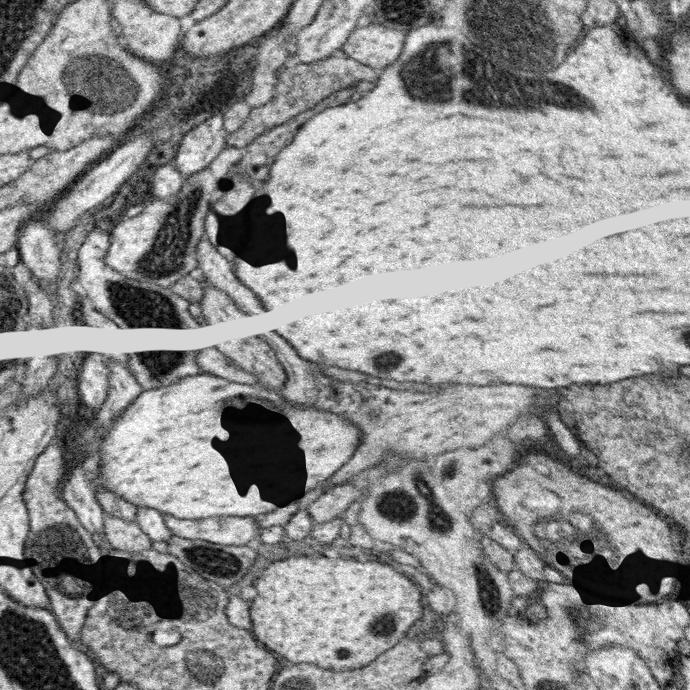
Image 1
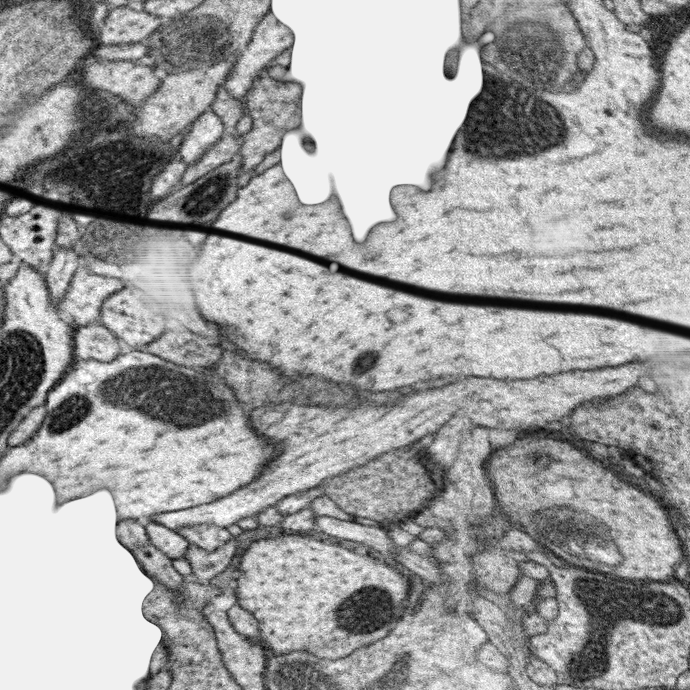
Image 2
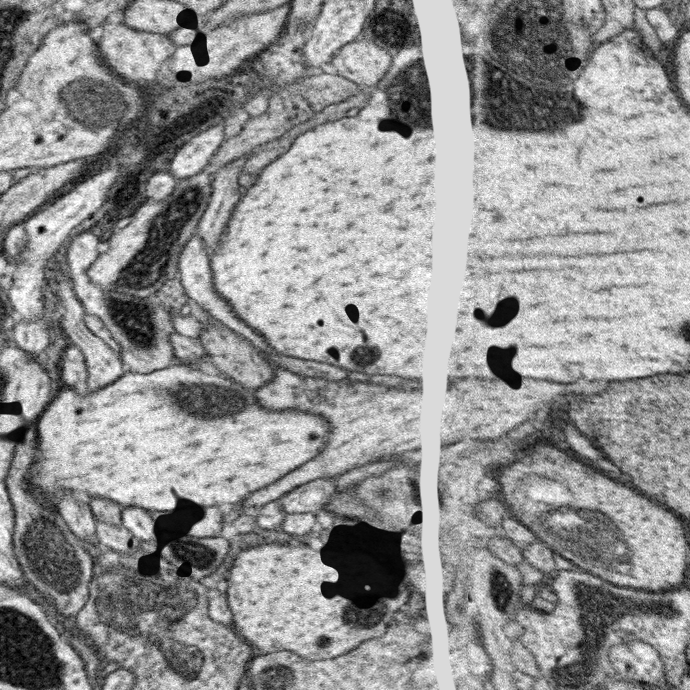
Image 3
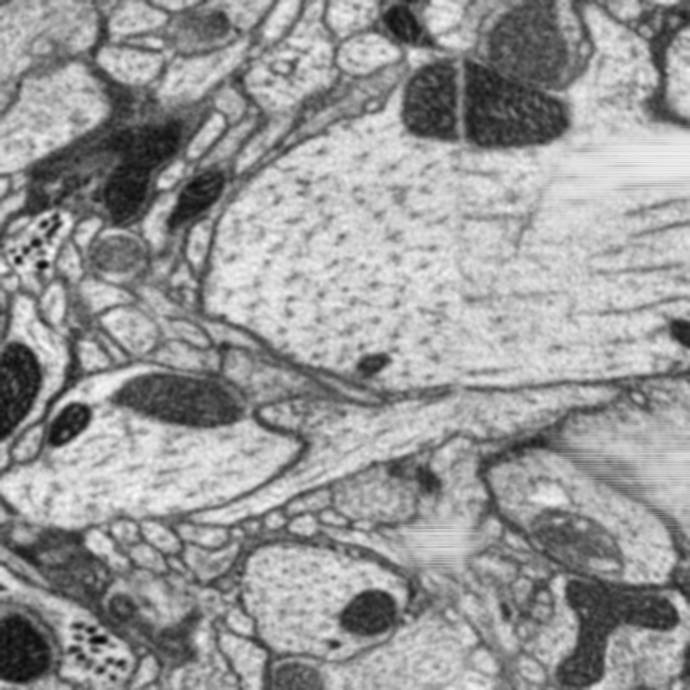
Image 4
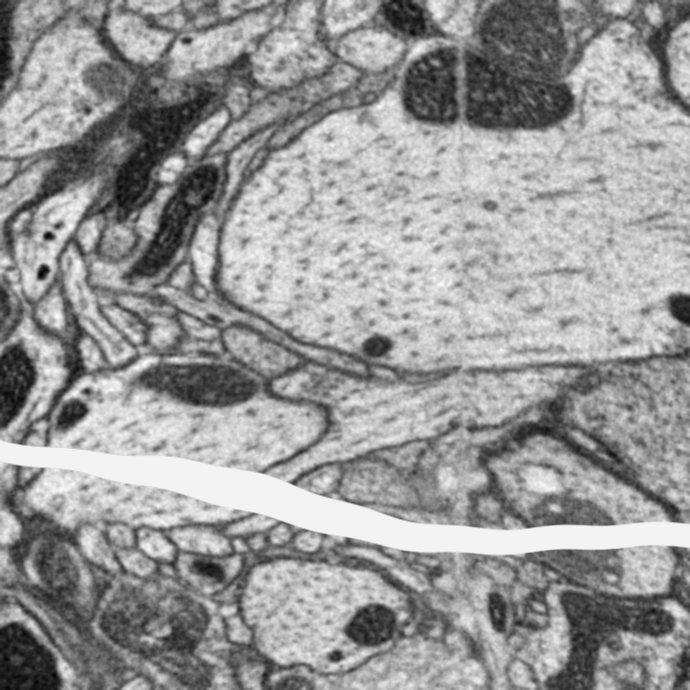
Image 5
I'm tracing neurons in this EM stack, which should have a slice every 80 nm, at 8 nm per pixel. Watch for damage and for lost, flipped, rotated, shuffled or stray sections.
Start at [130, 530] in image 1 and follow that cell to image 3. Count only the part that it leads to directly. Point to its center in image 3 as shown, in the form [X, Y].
[118, 539]

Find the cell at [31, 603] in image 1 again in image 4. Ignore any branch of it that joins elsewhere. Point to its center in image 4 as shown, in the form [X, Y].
[28, 368]

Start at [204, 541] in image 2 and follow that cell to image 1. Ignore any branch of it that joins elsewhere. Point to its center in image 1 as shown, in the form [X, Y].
[224, 531]

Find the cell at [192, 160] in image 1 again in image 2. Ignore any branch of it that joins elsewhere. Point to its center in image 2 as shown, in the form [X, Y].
[207, 128]

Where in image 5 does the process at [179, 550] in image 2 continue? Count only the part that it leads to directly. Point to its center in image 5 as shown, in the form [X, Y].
[154, 544]

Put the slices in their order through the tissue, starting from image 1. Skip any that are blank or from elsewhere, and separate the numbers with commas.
1, 3, 5, 4, 2

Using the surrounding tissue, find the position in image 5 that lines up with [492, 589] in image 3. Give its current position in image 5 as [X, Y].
[483, 601]

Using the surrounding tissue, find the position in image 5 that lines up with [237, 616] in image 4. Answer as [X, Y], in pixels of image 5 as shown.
[236, 631]

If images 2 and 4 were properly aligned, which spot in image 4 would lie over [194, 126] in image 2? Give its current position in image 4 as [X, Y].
[196, 118]

